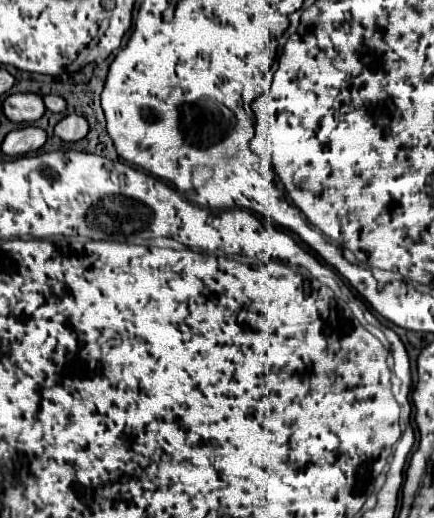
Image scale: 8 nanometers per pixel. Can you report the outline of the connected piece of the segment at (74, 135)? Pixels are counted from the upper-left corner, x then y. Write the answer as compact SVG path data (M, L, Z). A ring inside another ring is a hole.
M64 116L56 126L54 126L54 134L64 140L64 142L76 142L82 140L88 134L88 122L82 116Z

